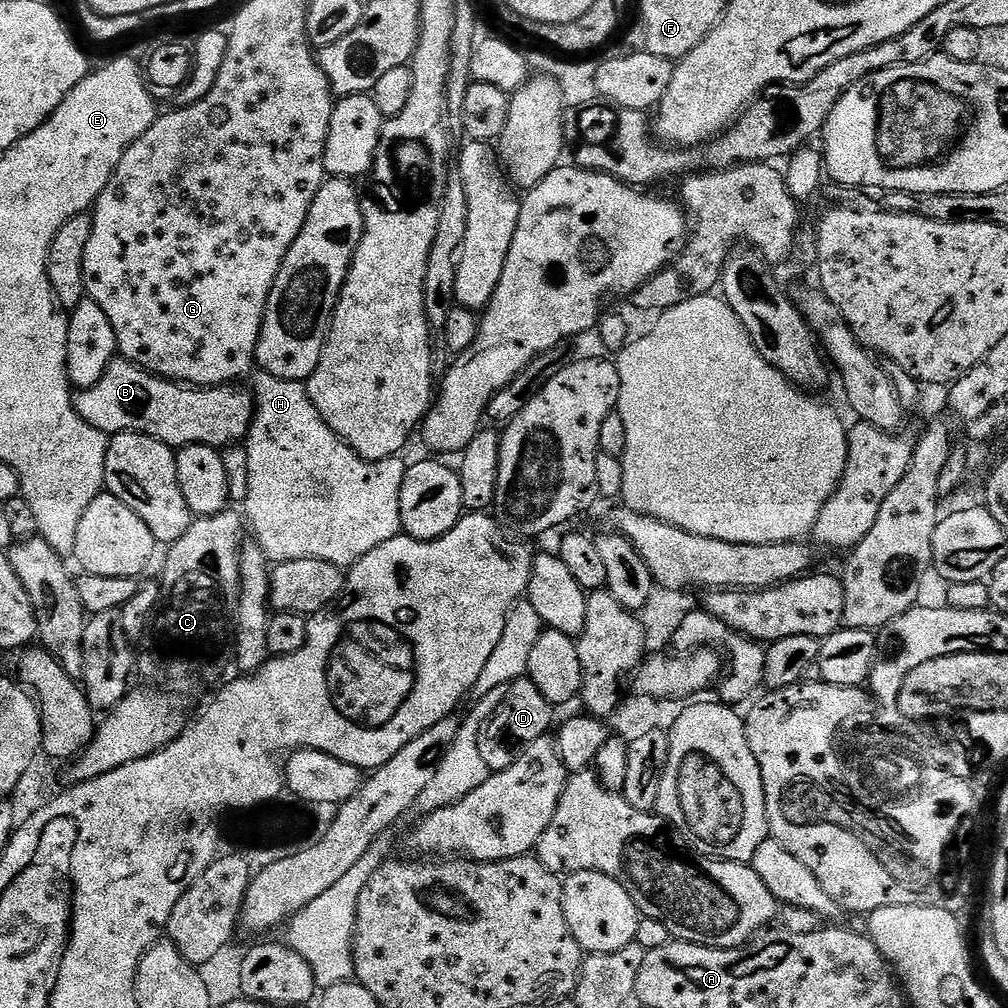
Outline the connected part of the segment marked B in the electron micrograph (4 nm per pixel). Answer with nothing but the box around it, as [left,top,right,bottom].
[75,358,254,450]

